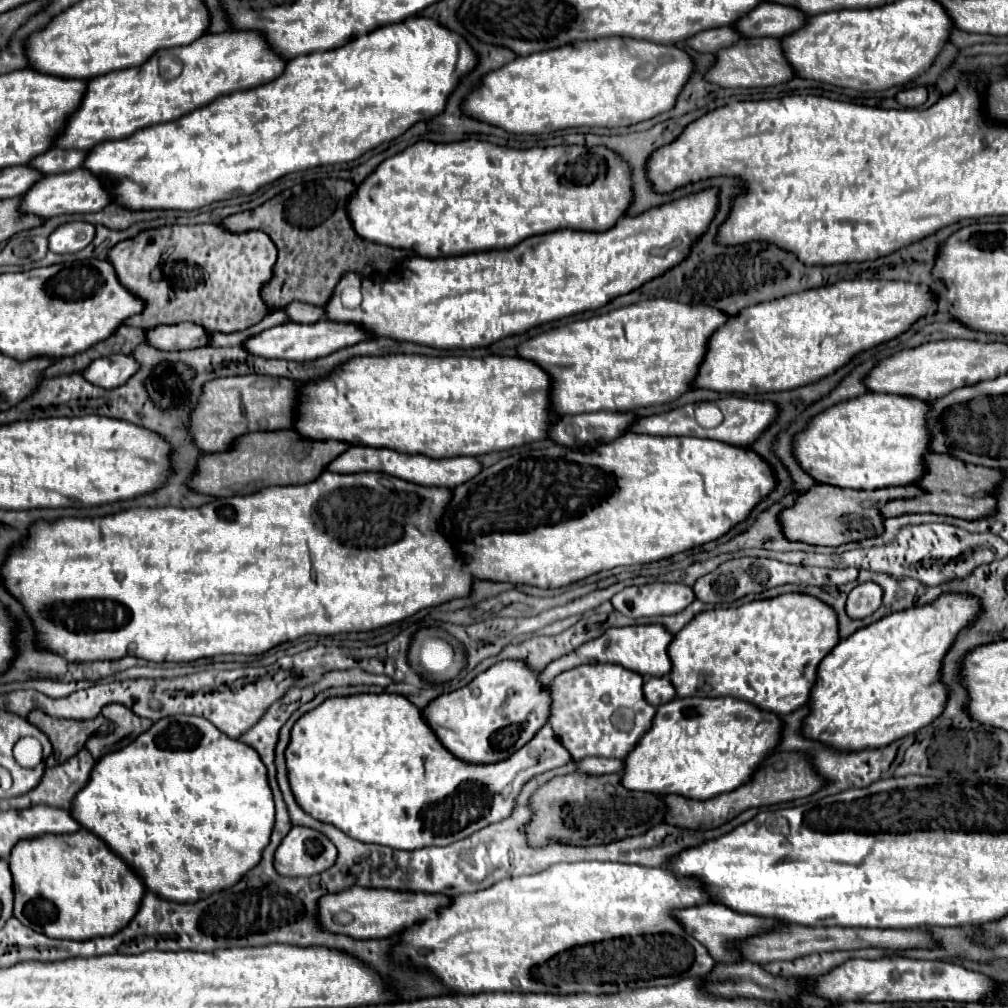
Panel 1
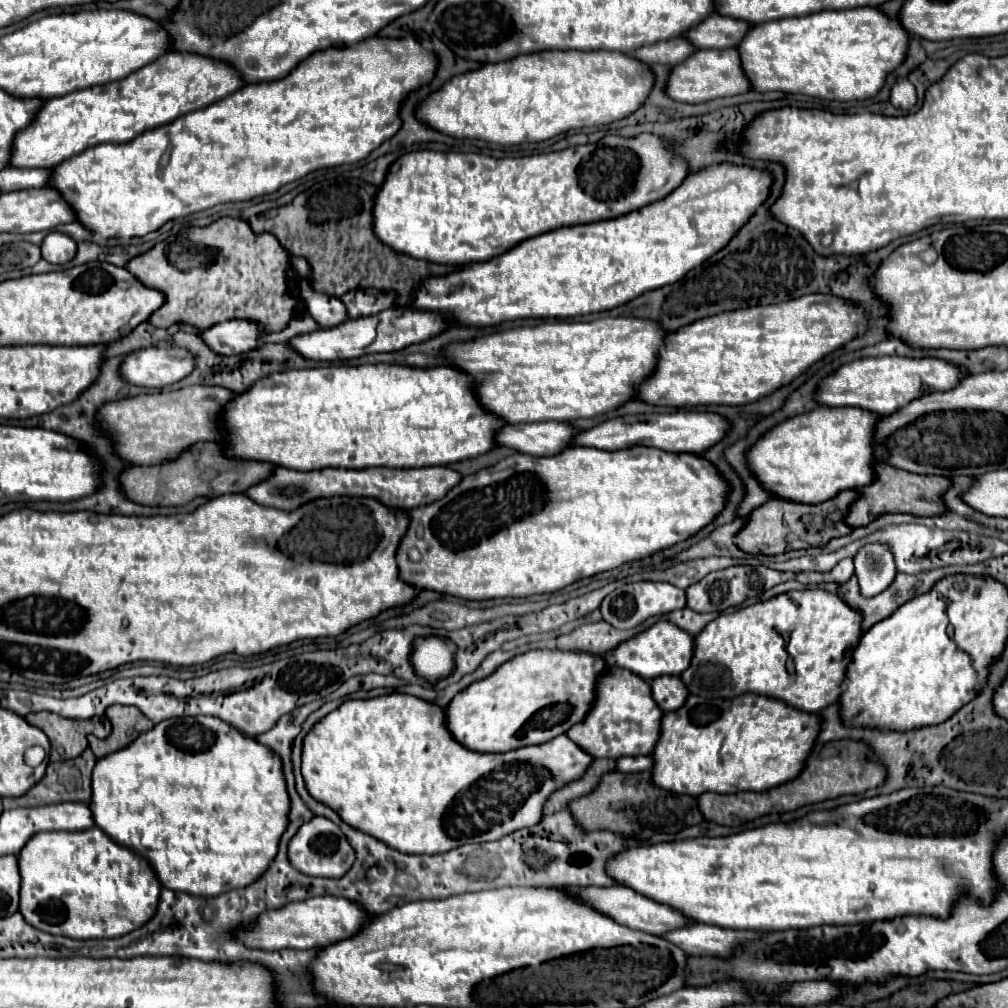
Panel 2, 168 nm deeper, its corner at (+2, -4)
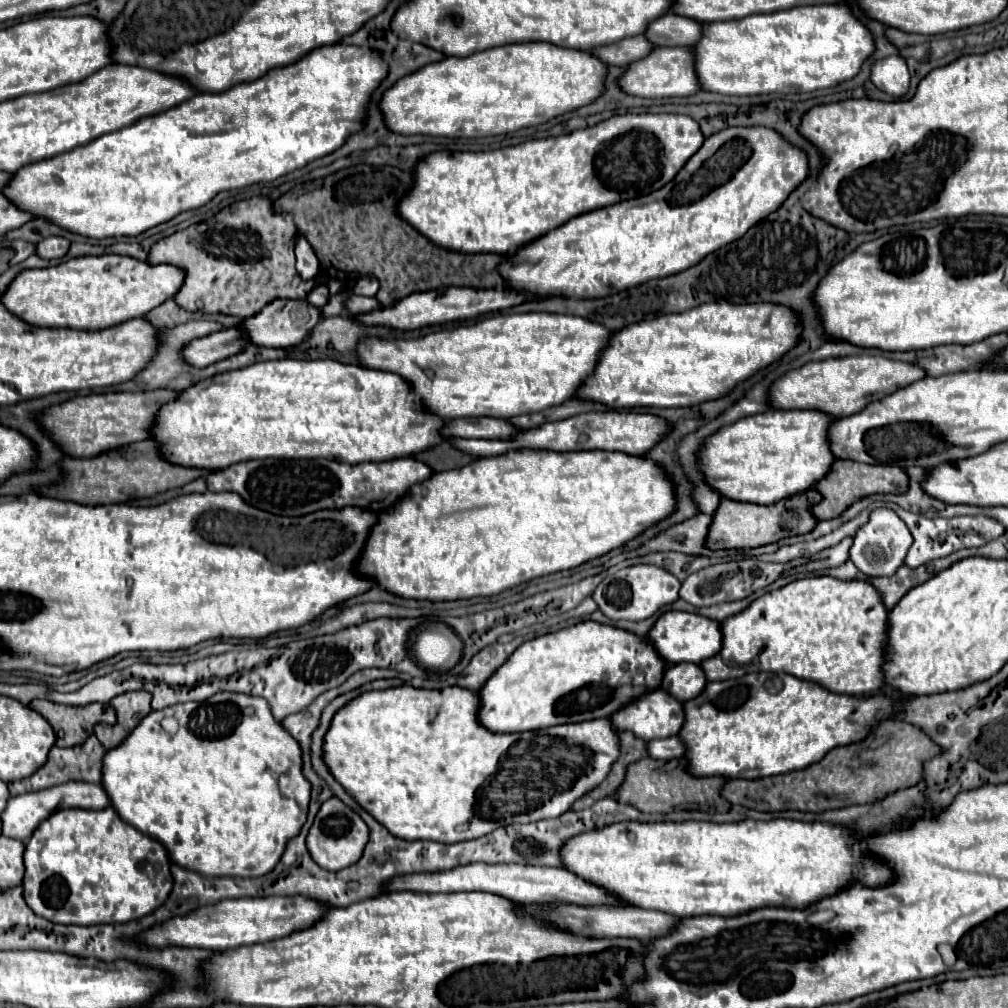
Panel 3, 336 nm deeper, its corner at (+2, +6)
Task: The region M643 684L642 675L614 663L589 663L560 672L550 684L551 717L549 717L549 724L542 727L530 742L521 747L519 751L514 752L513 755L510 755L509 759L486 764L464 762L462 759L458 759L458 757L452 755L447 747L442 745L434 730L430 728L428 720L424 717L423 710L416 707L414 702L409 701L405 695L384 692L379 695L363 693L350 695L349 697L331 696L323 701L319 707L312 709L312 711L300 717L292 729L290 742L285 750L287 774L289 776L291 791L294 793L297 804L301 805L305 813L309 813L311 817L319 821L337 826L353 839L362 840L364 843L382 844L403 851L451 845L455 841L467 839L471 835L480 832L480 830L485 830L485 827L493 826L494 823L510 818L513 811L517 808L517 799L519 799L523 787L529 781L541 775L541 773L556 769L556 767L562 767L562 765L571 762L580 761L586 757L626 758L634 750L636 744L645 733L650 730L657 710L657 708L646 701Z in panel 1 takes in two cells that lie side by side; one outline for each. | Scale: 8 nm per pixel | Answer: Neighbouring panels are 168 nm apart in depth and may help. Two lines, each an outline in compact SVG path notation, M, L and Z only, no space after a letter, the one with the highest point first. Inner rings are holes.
M589 663L560 672L551 682L551 717L554 734L574 762L586 757L626 758L650 730L657 708L646 701L642 675L614 663Z
M385 692L327 698L295 723L285 751L291 791L305 813L337 826L353 839L403 851L451 845L510 818L529 781L574 762L550 724L509 759L486 764L464 762L442 745L422 709L405 695Z

